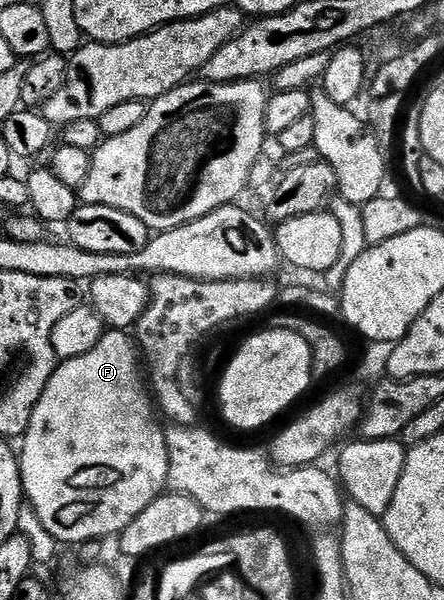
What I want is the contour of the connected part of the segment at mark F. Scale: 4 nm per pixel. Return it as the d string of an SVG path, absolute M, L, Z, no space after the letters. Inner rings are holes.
M106 330L99 343L87 355L77 356L75 359L58 364L56 371L44 389L43 395L39 399L39 403L36 404L35 411L32 412L32 419L29 420L28 430L21 441L23 449L19 451L22 490L28 504L29 501L31 503L30 508L32 512L38 515L38 519L41 521L43 527L60 544L81 543L111 535L113 537L118 536L168 486L169 456L167 455L165 429L157 421L158 414L146 382L145 385L143 383L141 373L137 367L137 361L139 365L139 353L134 338L124 330Z

